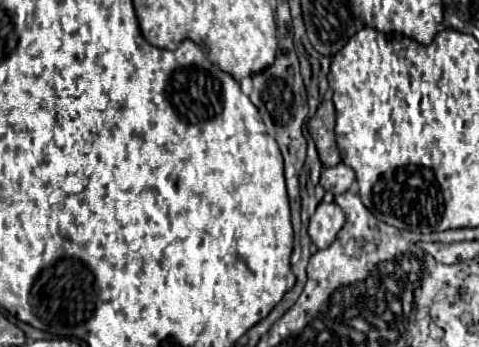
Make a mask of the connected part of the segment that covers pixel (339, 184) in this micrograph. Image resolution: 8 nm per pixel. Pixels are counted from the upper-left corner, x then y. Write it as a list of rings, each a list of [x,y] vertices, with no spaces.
[[[343,162],[333,168],[323,168],[321,186],[333,194],[343,194],[355,182],[355,172]]]

